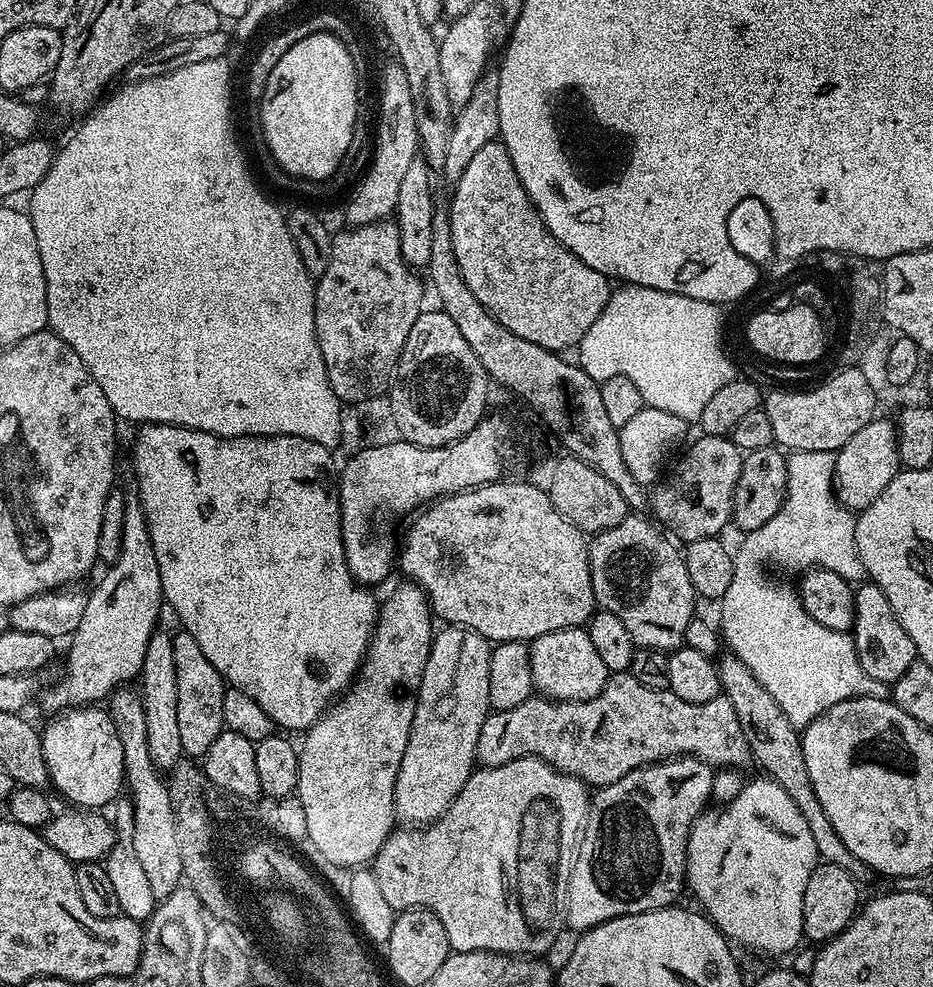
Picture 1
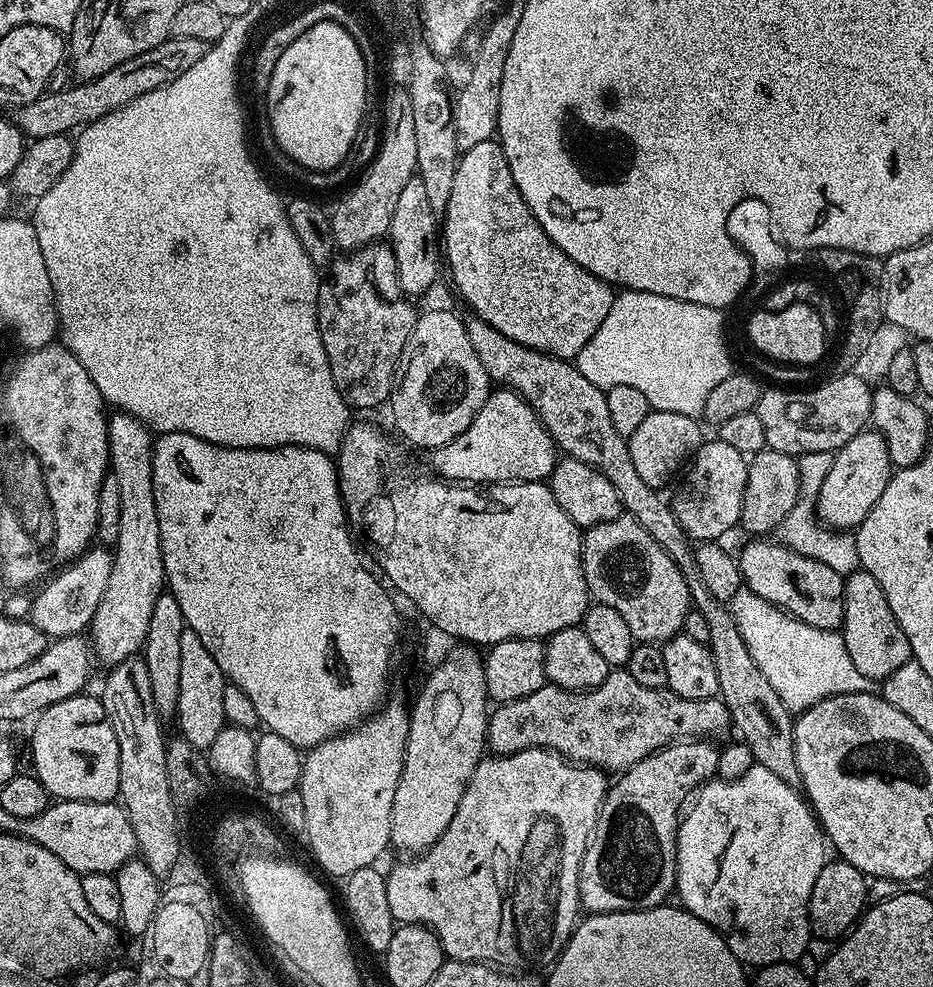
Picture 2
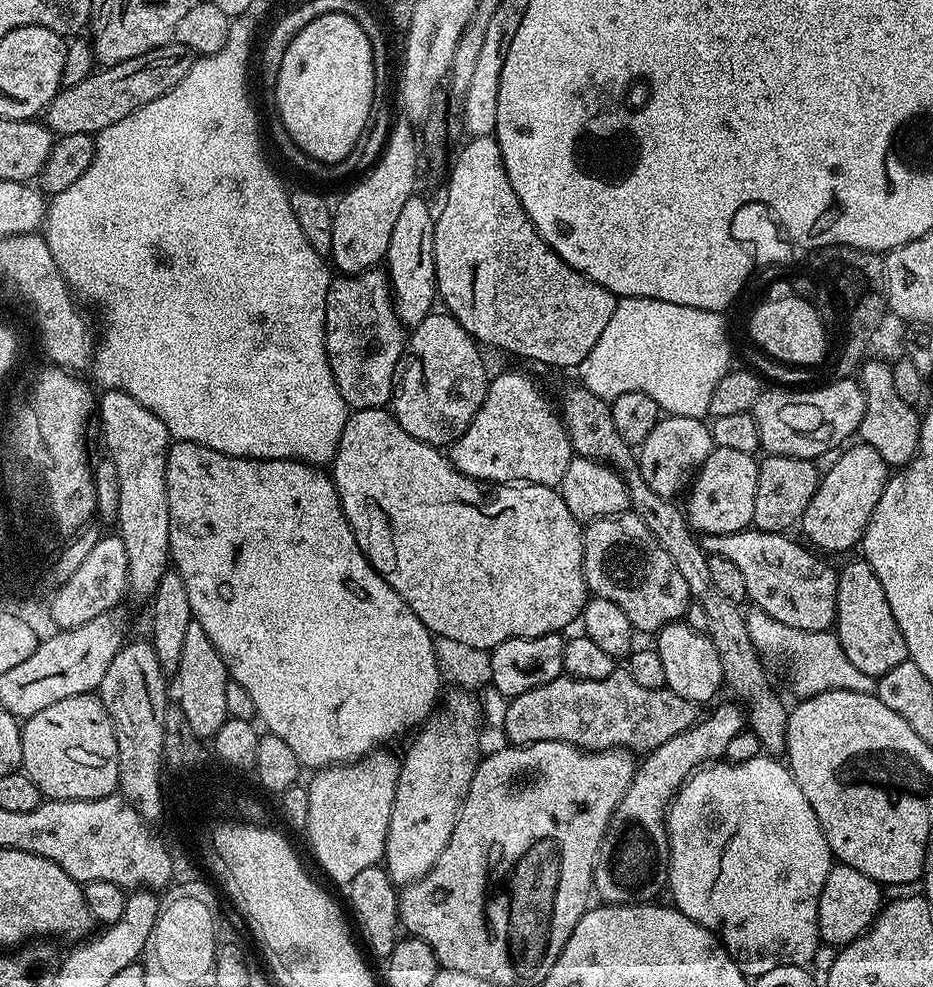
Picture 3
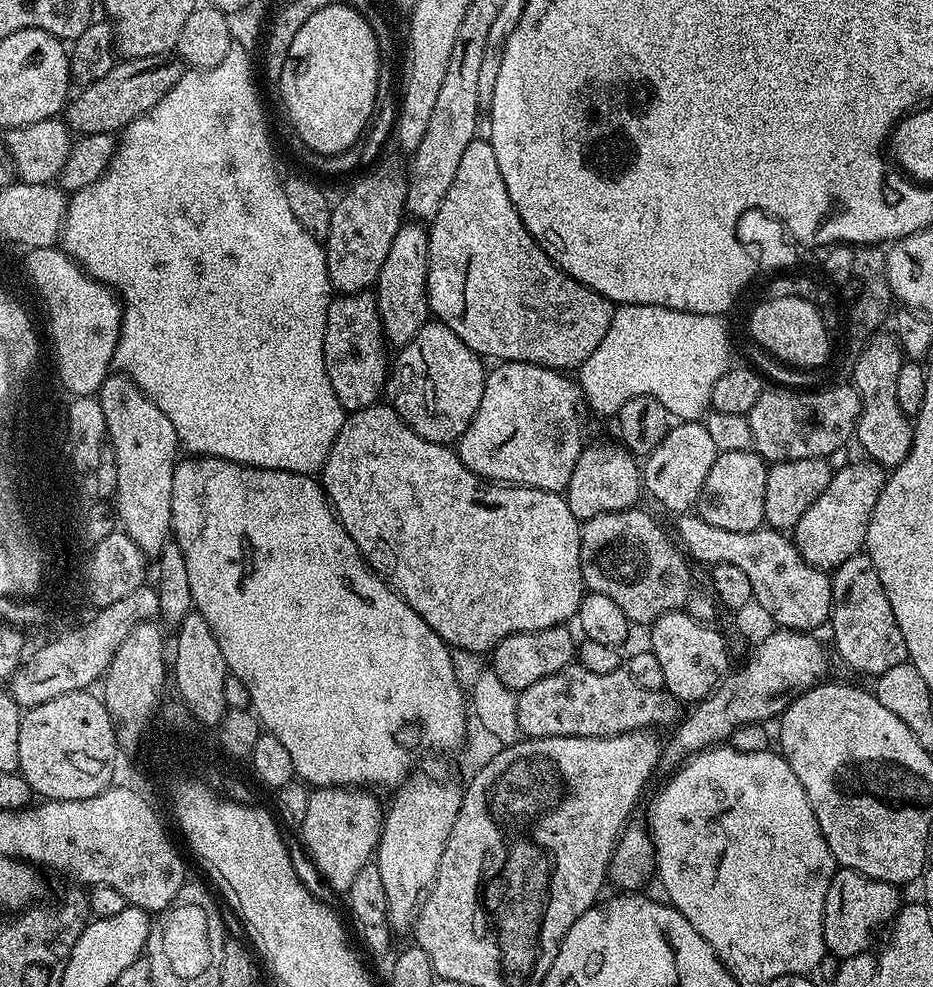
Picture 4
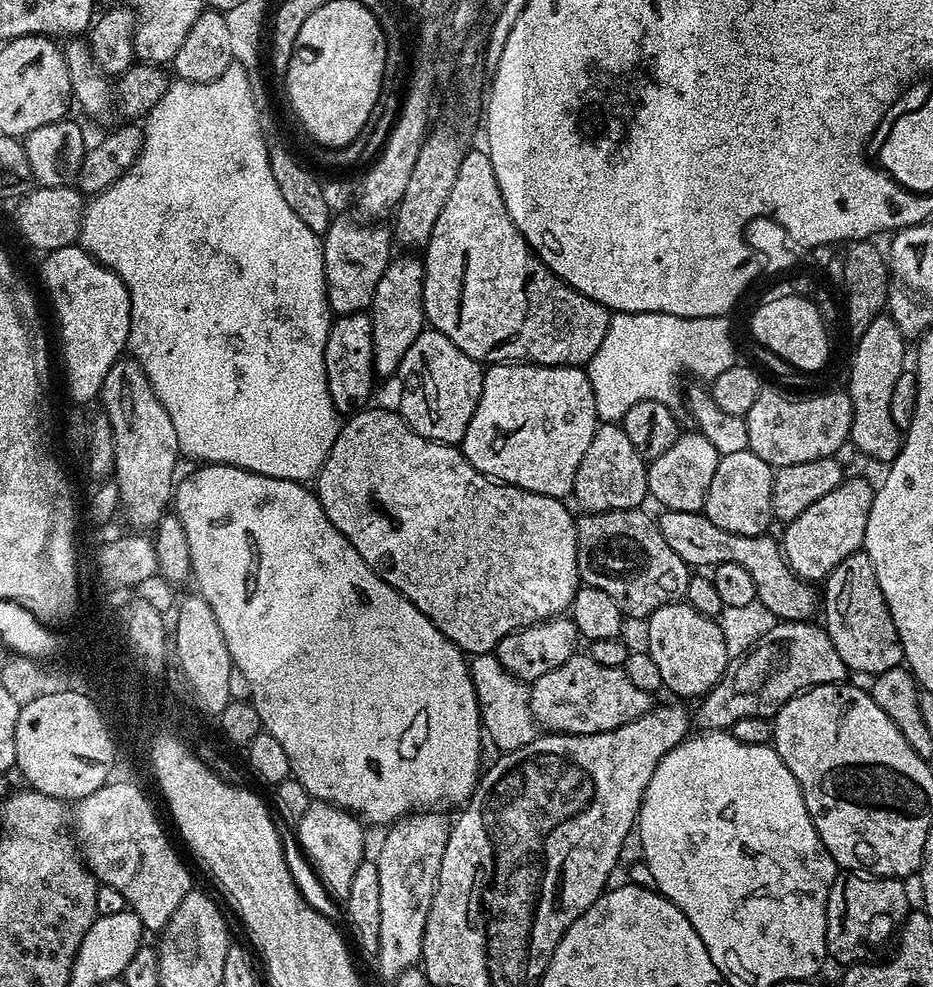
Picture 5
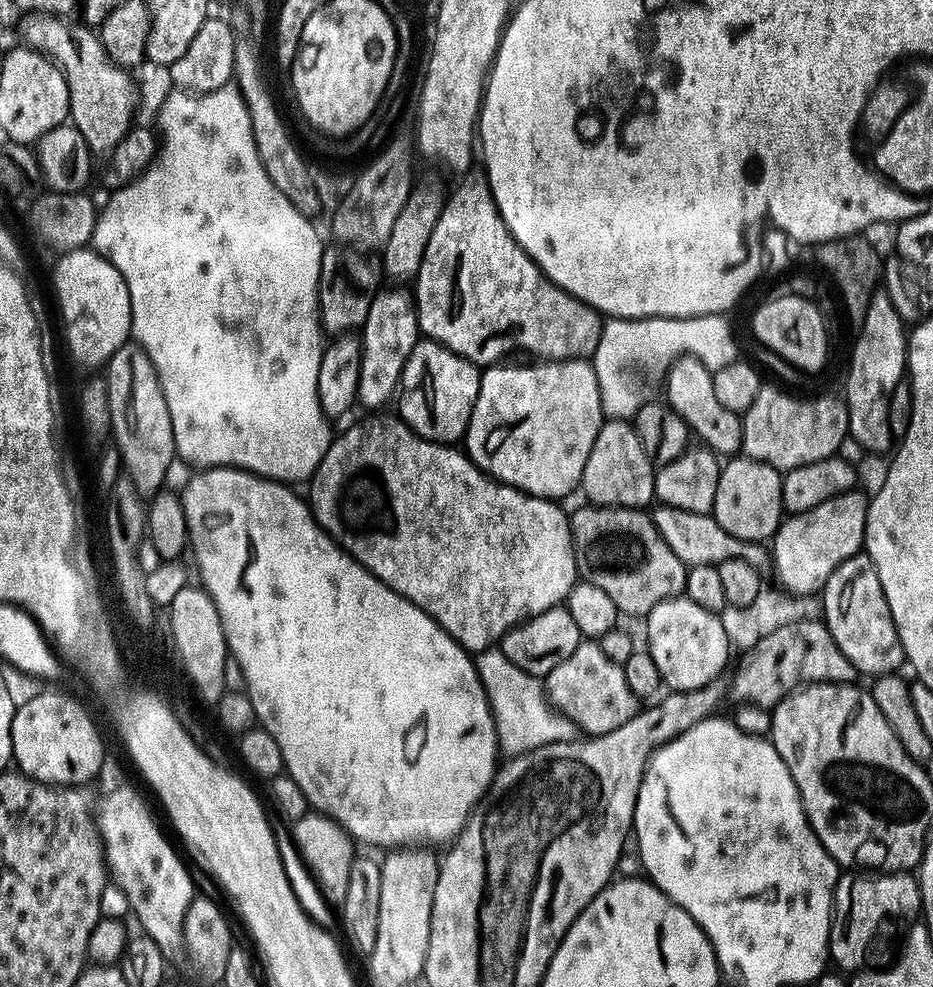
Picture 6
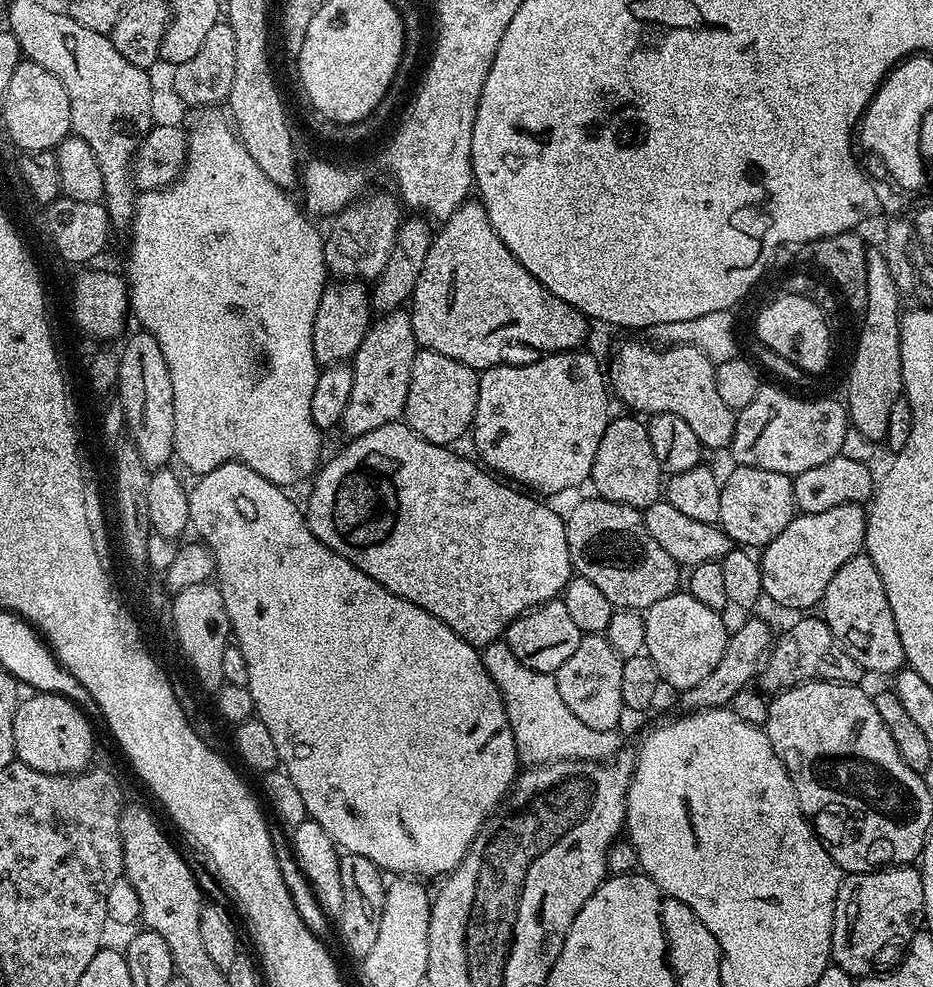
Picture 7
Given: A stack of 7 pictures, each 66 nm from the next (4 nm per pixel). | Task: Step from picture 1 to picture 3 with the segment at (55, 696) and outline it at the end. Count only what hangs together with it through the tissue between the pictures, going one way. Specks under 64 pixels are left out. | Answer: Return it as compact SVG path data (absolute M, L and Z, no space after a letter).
M113 388L98 400L100 432L104 435L107 459L118 466L118 518L115 527L125 544L129 563L127 591L150 598L155 594L162 574L169 571L170 510L166 490L166 462L170 437L162 418L150 414L142 402Z

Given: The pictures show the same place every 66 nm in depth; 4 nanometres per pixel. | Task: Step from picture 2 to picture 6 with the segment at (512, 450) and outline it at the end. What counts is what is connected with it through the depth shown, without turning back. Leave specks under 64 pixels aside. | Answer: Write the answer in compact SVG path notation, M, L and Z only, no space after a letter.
M588 360L508 363L512 362L500 362L481 371L478 398L464 432L463 447L470 459L493 480L543 500L563 501L563 496L580 488L586 458L590 458L594 438L598 438L598 430L606 419L602 394L598 390L598 374L594 374Z

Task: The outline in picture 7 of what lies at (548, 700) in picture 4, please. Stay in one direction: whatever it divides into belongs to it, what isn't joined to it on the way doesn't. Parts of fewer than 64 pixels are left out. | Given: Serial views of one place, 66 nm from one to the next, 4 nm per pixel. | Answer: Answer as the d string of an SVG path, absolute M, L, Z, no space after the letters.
M602 634L581 635L578 650L574 654L570 654L570 658L566 658L566 662L562 662L562 666L558 666L558 670L554 674L558 694L562 694L562 702L566 702L566 706L570 706L572 713L578 714L578 718L582 722L586 722L586 726L590 726L594 730L615 729L616 723L620 720L620 715L625 715L626 712L622 698L623 665L624 661L618 654L614 654L610 642Z

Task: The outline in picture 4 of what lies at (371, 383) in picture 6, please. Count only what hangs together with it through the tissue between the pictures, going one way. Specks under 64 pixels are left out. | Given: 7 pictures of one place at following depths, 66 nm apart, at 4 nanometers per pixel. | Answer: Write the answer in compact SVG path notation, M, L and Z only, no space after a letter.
M405 222L400 225L374 283L374 295L380 311L384 338L389 345L408 344L414 334L418 334L418 330L422 330L422 326L429 323L428 228L423 223Z

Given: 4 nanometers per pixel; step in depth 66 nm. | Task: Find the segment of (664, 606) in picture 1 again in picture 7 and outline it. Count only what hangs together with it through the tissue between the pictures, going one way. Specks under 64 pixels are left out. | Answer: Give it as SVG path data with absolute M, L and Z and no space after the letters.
M591 498L592 500L580 500L572 508L572 513L567 513L564 529L566 530L566 542L570 550L572 567L581 576L585 576L616 608L630 608L633 610L646 610L654 606L654 602L662 602L672 592L677 591L682 584L682 568L650 538L646 530L646 522L641 509L631 508L625 504L615 504L609 500Z

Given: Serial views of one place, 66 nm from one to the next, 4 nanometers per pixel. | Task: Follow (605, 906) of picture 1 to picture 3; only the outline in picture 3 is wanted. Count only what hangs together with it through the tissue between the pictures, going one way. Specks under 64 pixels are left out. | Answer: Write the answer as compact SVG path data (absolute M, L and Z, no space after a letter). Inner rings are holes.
M717 703L708 717L697 719L682 734L662 742L639 761L632 784L622 794L604 835L606 858L596 861L592 875L595 895L606 904L647 904L655 901L668 882L668 805L684 781L709 762L724 756L726 742L745 731L746 716L741 705ZM720 704L720 705L719 705ZM608 856L608 860L607 860Z

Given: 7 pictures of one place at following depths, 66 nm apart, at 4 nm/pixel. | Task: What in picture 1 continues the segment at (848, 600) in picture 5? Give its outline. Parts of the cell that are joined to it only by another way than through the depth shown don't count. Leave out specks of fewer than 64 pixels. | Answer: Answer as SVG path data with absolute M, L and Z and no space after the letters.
M861 583L855 593L856 613L850 635L856 647L858 662L862 662L862 670L866 670L870 678L891 686L895 680L902 678L906 669L917 660L916 647L914 642L910 642L910 634L902 630L902 622L898 622L886 594L882 594L876 584Z

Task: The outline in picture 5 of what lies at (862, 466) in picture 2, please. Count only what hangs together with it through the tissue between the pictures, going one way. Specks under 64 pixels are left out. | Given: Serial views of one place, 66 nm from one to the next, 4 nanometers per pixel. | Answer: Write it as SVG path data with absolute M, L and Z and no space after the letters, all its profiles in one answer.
M849 475L841 484L834 486L830 494L822 494L814 506L802 510L798 518L783 525L784 559L792 567L794 575L809 582L823 582L836 569L838 562L863 549L873 491L873 485L868 485L862 477Z

